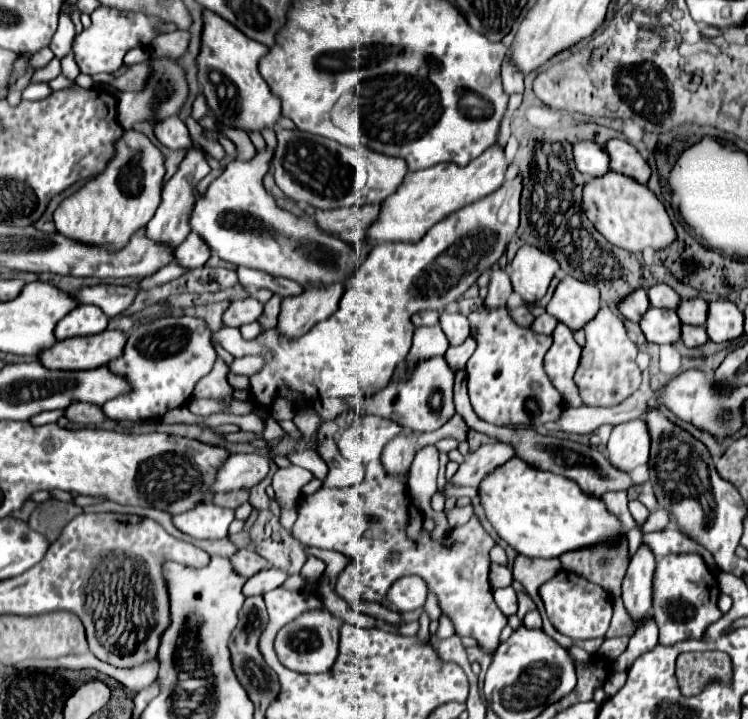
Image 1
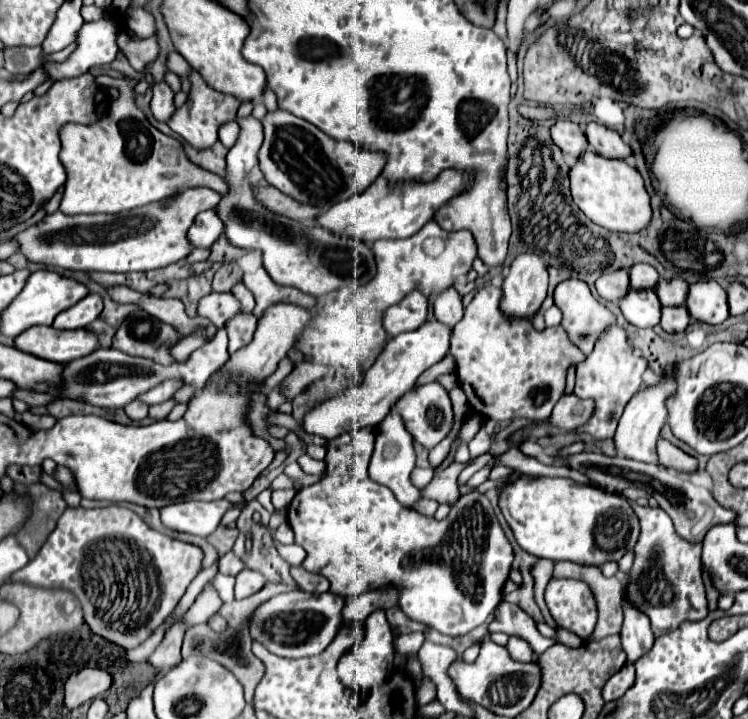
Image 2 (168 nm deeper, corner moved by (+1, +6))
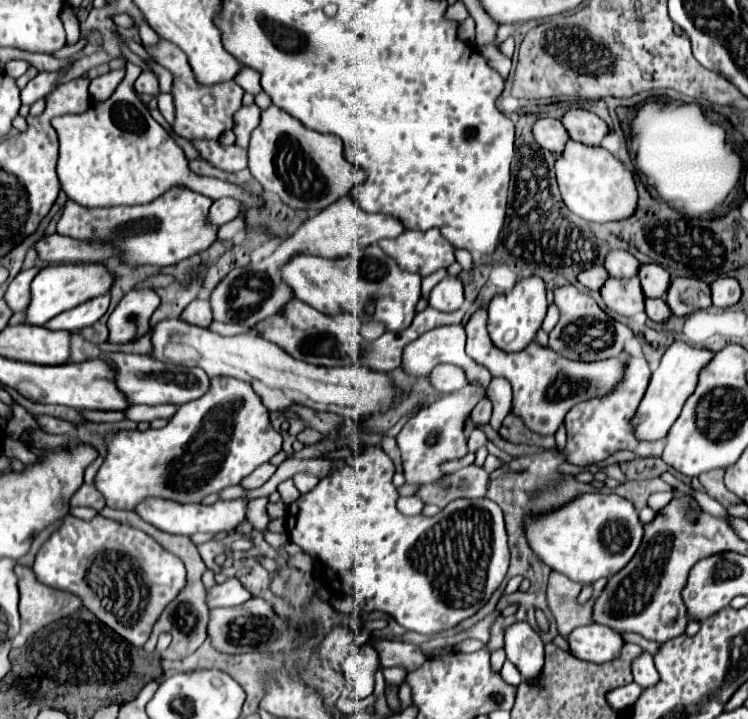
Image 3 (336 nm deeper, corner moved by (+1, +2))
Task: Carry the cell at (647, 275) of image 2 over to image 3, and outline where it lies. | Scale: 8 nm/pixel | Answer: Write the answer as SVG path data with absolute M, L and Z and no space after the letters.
M614 250L614 252L606 254L606 258L604 258L604 268L614 278L636 276L638 264L640 262L634 256L630 256L630 252L626 252L626 250Z

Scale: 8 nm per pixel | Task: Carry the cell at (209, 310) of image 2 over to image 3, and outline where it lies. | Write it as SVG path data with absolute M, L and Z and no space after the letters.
M194 300L190 302L184 312L180 314L180 320L186 320L188 324L200 326L200 328L208 328L212 322L212 310L210 310L210 302L208 300Z

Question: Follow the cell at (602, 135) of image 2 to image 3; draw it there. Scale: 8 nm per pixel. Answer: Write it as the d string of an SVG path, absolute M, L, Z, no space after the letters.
M570 108L560 118L560 122L564 124L572 140L588 144L588 146L598 146L600 140L608 134L606 122L600 120L594 112L584 110L584 108Z

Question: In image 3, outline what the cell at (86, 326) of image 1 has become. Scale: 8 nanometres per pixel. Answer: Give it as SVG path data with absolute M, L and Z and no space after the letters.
M98 296L98 298L92 298L92 300L86 300L58 316L54 316L52 320L46 322L46 328L50 330L68 330L68 332L74 332L74 330L82 330L86 326L92 326L94 322L98 322L106 310L108 310L108 304L110 304L110 296Z

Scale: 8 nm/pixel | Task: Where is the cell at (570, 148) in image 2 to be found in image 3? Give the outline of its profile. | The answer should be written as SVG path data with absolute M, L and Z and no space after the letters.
M538 118L532 126L532 136L540 148L552 154L560 154L564 144L570 140L562 122L556 118Z

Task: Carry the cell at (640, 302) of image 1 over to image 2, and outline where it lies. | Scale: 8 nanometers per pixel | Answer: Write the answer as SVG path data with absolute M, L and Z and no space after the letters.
M616 270L612 274L602 274L596 280L596 290L604 300L610 302L618 302L622 300L622 296L626 296L626 292L630 292L630 276L626 270Z

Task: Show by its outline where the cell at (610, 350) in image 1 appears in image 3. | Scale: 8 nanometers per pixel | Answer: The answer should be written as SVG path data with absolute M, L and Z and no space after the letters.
M630 358L628 366L626 366L626 376L620 382L618 390L608 394L606 398L594 398L594 400L586 400L582 404L576 404L564 418L564 426L566 426L566 434L568 434L568 442L564 448L564 456L566 462L574 464L574 466L590 466L596 462L606 460L608 456L612 456L618 450L630 450L642 458L660 458L666 440L656 440L656 442L646 442L646 440L638 440L632 434L632 426L630 420L634 418L638 404L646 392L650 380L650 366L644 358Z

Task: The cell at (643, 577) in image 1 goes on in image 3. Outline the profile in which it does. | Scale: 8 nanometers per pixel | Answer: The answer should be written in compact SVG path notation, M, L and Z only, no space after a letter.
M644 652L642 656L638 656L632 664L632 674L634 674L634 682L640 684L642 688L650 688L658 682L658 672L654 668L652 656L648 652Z

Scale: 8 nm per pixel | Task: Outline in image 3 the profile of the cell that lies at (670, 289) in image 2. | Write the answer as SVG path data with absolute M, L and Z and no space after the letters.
M640 264L638 280L640 280L644 296L664 298L666 288L670 284L670 274L658 264Z

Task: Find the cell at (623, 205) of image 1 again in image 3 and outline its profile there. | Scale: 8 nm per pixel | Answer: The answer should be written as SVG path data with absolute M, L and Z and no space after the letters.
M574 140L566 142L562 154L556 156L554 172L566 208L588 222L624 220L636 210L638 192L632 172L600 146L586 146Z

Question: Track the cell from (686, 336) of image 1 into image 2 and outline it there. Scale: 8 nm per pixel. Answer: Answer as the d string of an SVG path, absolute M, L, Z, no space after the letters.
M680 306L680 308L662 308L660 326L670 334L684 332L690 326L690 312L686 312L684 306Z

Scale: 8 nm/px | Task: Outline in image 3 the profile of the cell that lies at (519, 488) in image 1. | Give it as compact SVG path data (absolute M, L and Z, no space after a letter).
M584 494L568 506L526 520L526 538L532 550L556 572L590 584L620 572L642 542L642 522L630 500L616 494Z

